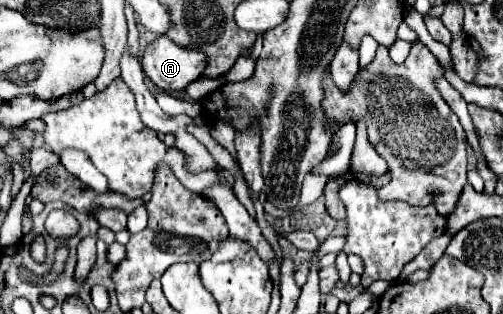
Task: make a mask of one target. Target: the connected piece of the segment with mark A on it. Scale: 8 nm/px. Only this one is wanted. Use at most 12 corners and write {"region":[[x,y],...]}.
{"region":[[165,35],[141,57],[145,77],[183,91],[203,75],[201,51]]}

